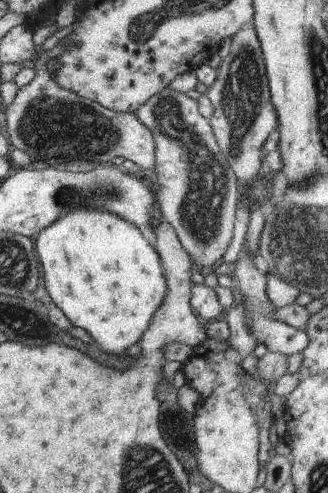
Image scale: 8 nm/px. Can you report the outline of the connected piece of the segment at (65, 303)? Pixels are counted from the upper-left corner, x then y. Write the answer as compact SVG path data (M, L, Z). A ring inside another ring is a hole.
M78 208L59 215L39 231L32 242L42 267L44 289L72 325L82 327L106 353L124 353L128 345L134 345L140 339L150 315L159 309L167 294L159 257L140 229L119 215L101 209Z

